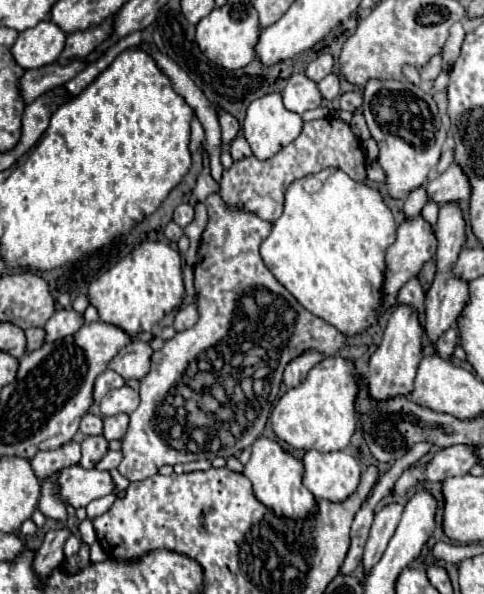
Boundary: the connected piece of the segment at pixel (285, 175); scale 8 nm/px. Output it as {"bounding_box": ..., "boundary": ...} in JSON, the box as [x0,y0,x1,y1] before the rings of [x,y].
{"bounding_box":[219,117,367,221],"boundary":[[[325,117],[325,119],[313,119],[307,121],[303,125],[301,135],[289,143],[287,147],[283,147],[275,157],[271,159],[257,159],[255,155],[235,161],[231,165],[231,169],[223,171],[221,177],[221,189],[219,195],[231,205],[231,207],[243,207],[255,215],[259,215],[265,221],[277,221],[283,211],[283,195],[287,191],[287,187],[305,177],[305,175],[313,175],[319,173],[321,169],[327,167],[337,167],[341,171],[345,171],[353,181],[363,183],[367,179],[367,163],[365,163],[365,153],[361,151],[359,139],[355,137],[355,133],[351,131],[349,123],[335,119],[335,117]]]}

